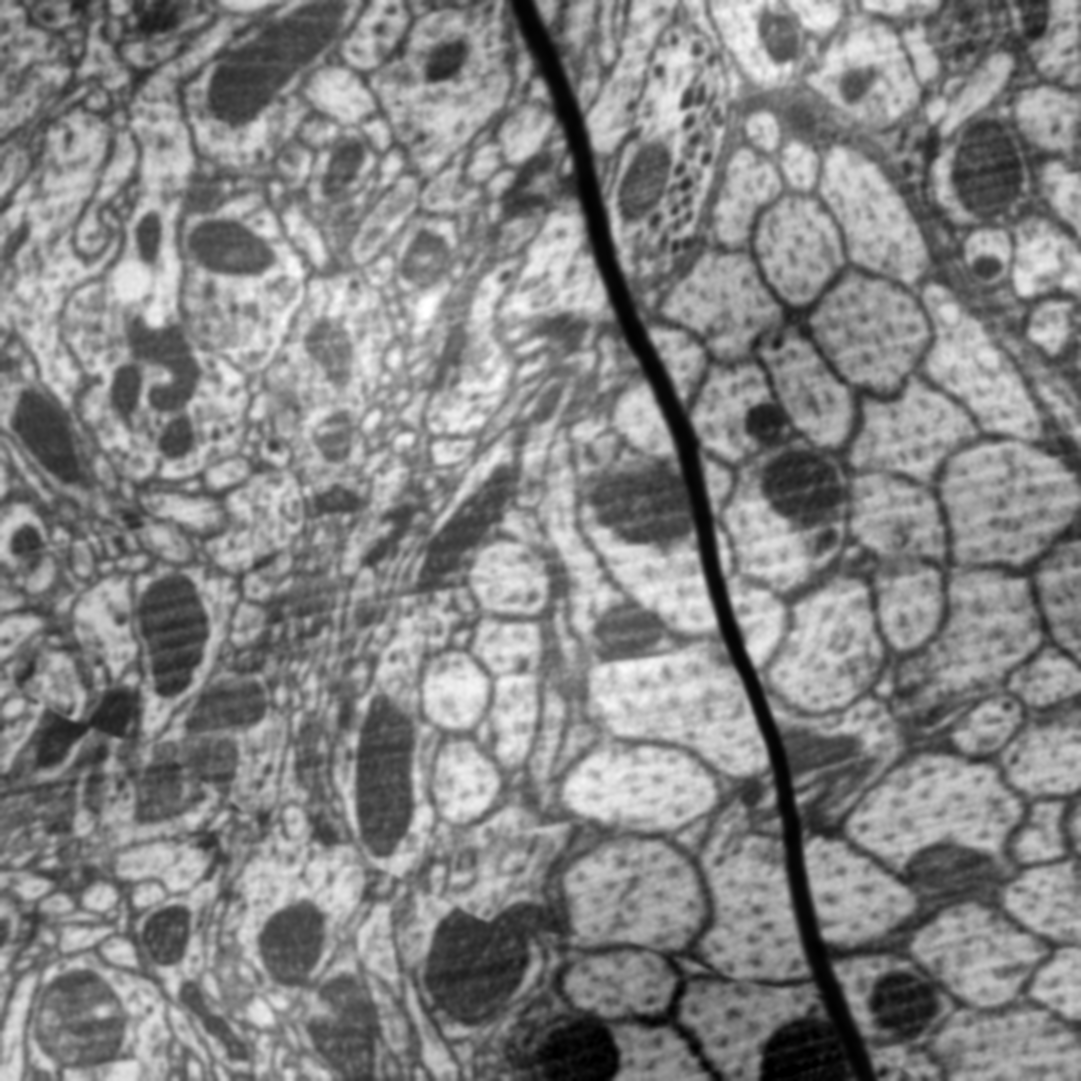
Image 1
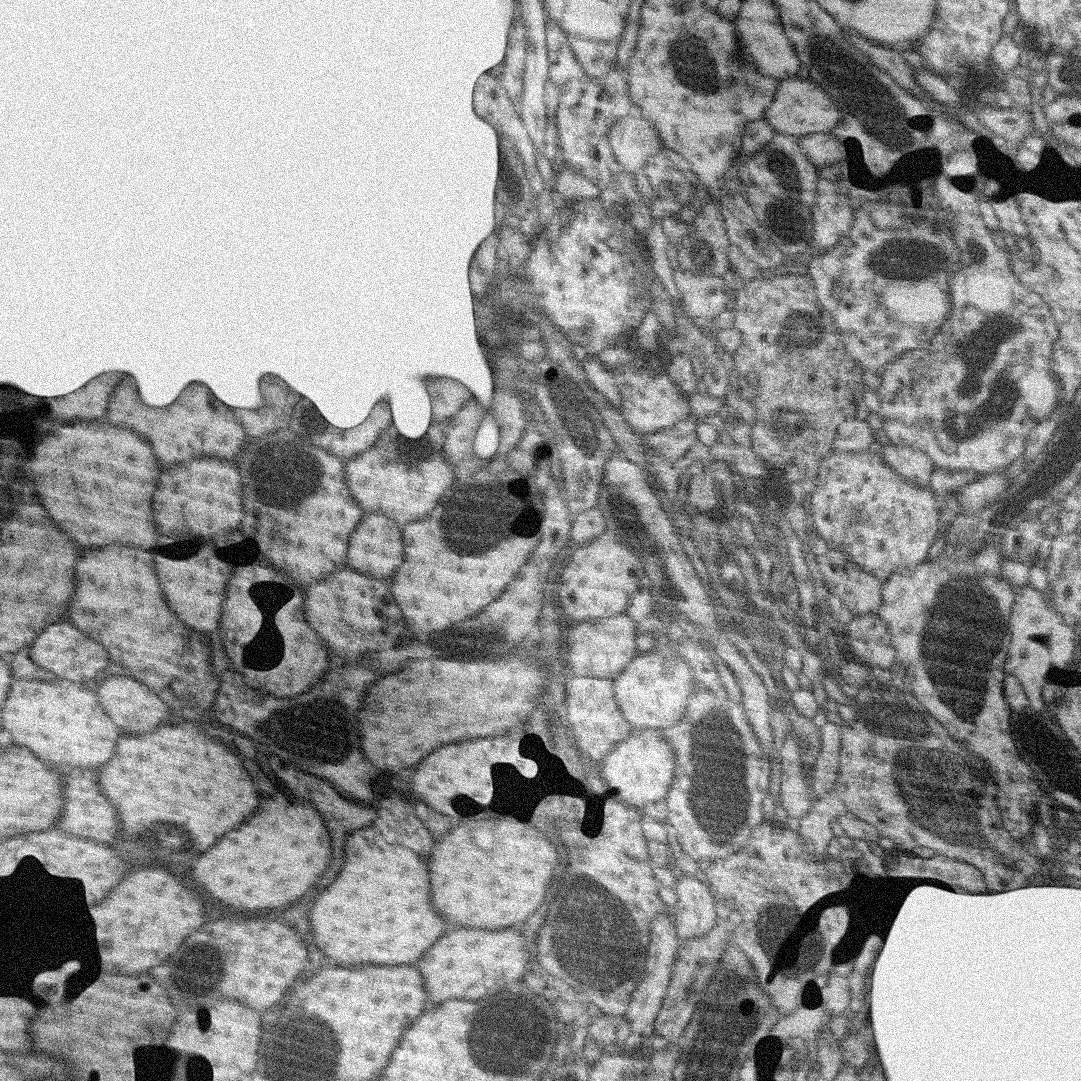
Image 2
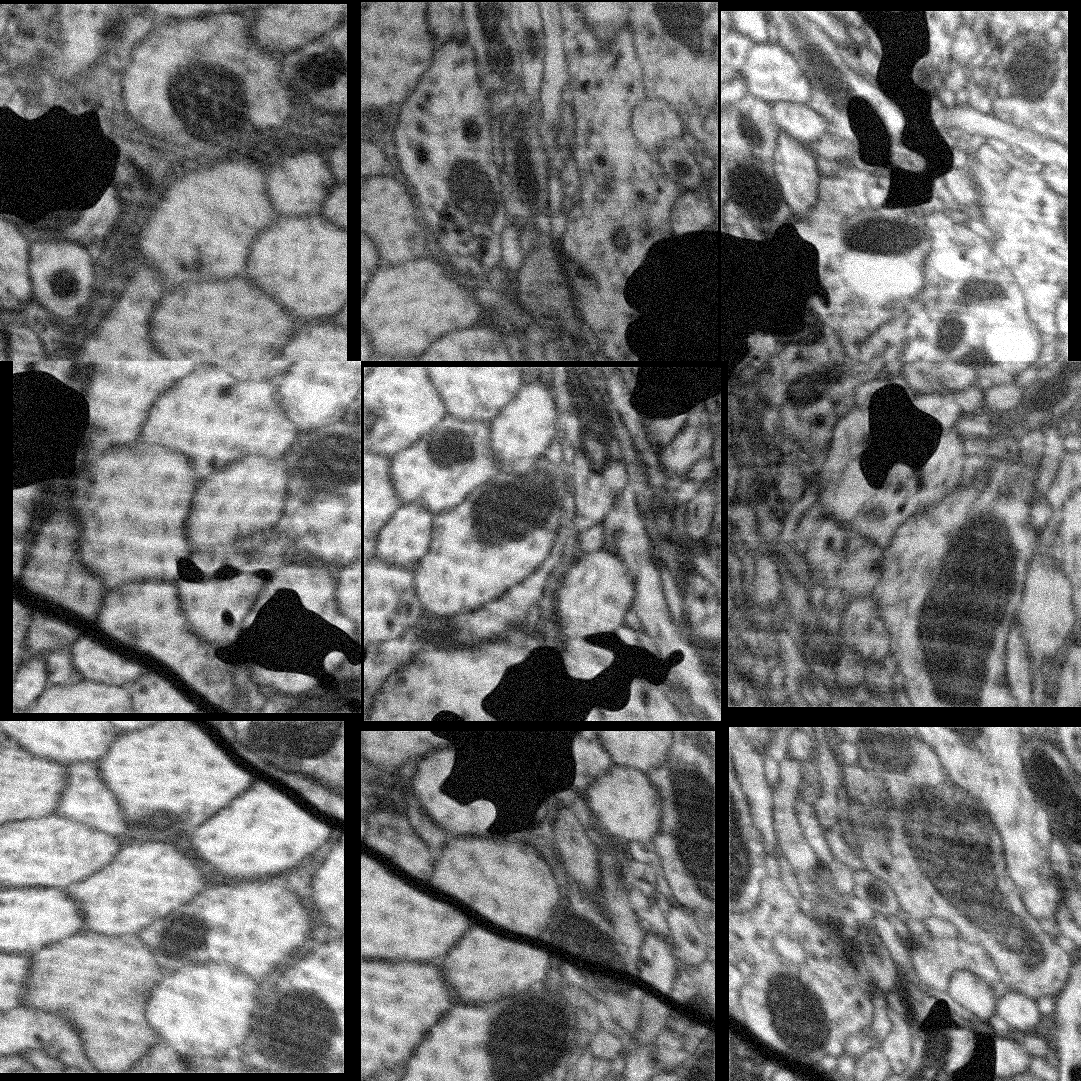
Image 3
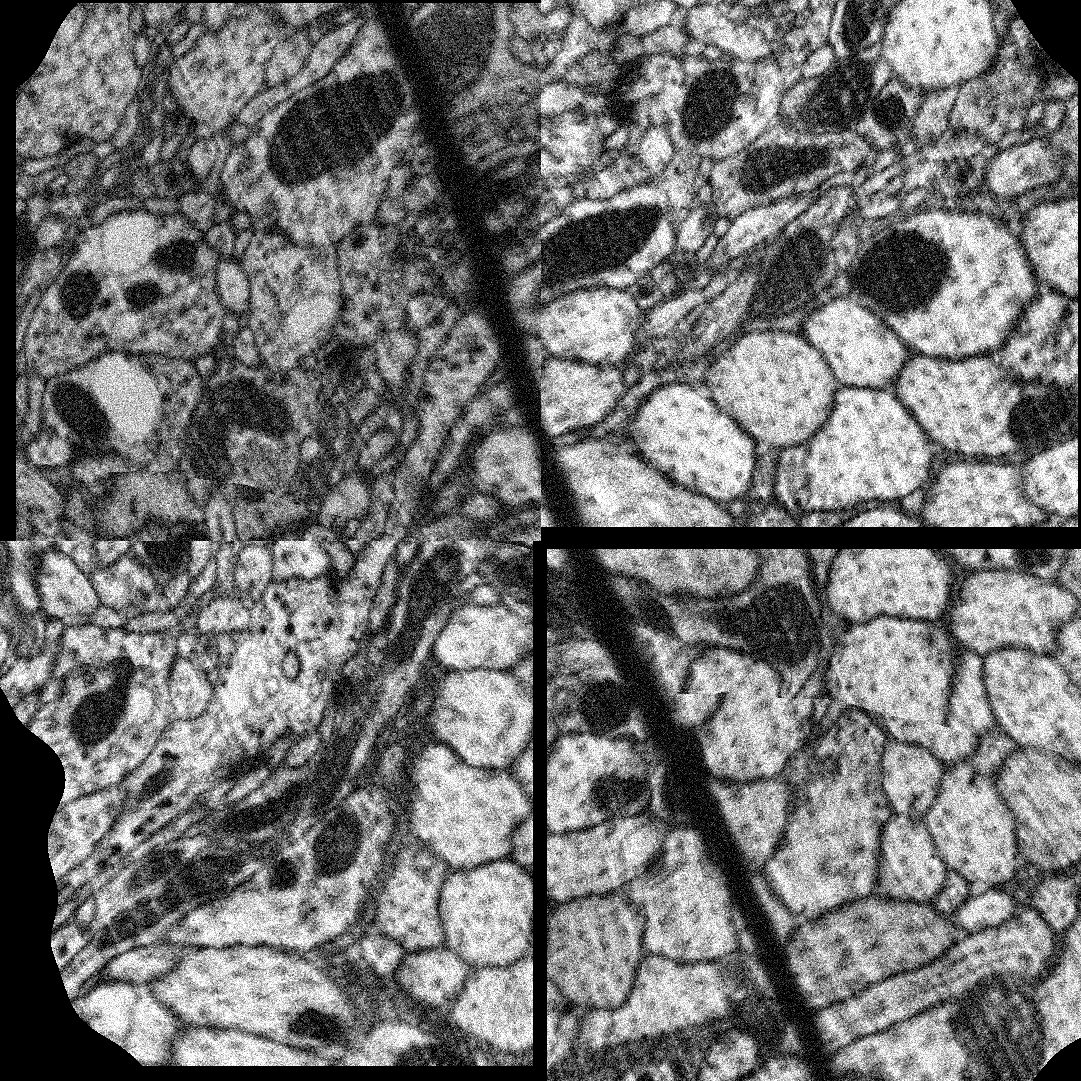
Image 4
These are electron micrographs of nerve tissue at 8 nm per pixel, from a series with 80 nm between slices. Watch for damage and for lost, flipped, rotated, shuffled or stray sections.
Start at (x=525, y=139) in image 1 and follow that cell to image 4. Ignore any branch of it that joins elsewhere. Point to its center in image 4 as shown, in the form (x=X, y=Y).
(x=190, y=689)

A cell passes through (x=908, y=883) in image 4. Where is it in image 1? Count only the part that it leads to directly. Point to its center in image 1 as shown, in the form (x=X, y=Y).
(x=1051, y=676)

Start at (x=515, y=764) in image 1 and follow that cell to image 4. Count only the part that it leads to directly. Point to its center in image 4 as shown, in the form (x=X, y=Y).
(x=567, y=395)

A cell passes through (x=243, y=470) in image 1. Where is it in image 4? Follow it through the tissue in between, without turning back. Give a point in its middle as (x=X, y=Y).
(x=233, y=287)

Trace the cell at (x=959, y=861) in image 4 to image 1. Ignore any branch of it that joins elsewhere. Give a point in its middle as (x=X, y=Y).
(x=1049, y=758)

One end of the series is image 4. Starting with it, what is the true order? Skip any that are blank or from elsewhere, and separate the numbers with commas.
4, 3, 2, 1

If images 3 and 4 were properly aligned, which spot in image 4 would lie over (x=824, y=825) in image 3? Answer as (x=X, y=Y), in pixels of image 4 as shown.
(x=497, y=190)

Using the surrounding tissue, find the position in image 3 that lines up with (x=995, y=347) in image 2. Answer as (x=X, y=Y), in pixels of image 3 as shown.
(x=963, y=310)

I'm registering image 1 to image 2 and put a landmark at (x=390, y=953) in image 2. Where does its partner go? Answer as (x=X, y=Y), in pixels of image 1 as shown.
(x=741, y=966)

